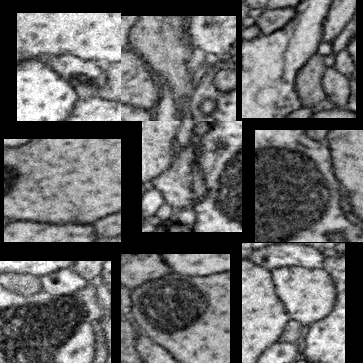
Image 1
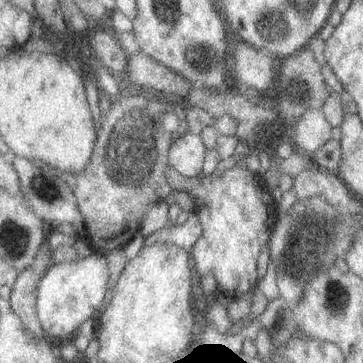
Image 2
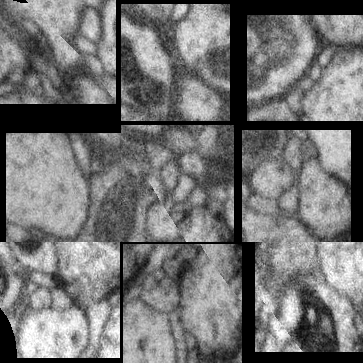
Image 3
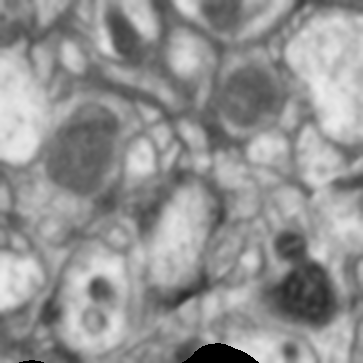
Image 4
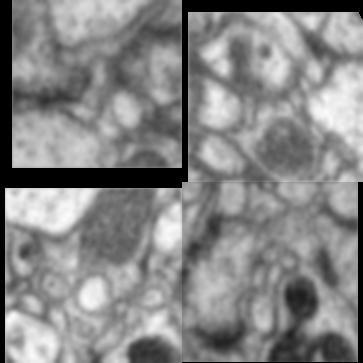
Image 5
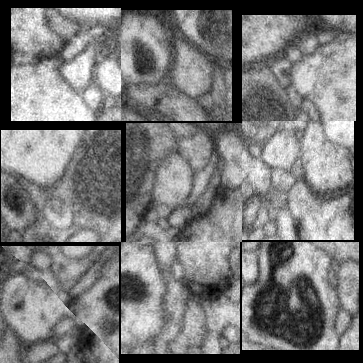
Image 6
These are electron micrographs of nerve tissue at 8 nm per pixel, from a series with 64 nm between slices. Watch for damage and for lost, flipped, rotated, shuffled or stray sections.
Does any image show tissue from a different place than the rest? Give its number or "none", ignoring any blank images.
1

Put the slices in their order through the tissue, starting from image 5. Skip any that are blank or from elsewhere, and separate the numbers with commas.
5, 6, 4, 3, 2

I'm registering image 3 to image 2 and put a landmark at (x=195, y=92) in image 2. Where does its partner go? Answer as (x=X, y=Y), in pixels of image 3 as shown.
(x=153, y=129)

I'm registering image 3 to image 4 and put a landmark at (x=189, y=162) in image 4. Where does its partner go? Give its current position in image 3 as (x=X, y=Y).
(x=201, y=197)

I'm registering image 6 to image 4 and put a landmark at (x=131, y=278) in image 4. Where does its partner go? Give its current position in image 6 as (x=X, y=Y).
(x=153, y=272)

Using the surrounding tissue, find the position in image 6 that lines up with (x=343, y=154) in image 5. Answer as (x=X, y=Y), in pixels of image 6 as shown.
(x=316, y=115)

